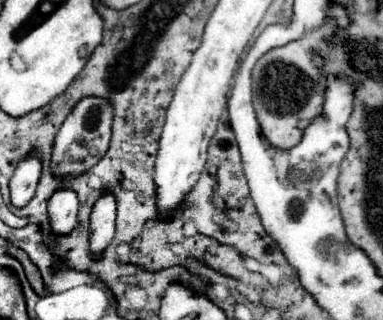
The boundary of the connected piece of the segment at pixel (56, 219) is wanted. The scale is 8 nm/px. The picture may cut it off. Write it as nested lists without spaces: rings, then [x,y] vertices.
[[[60,189],[48,201],[48,217],[52,225],[52,233],[68,235],[76,227],[78,215],[78,197],[70,189]]]

